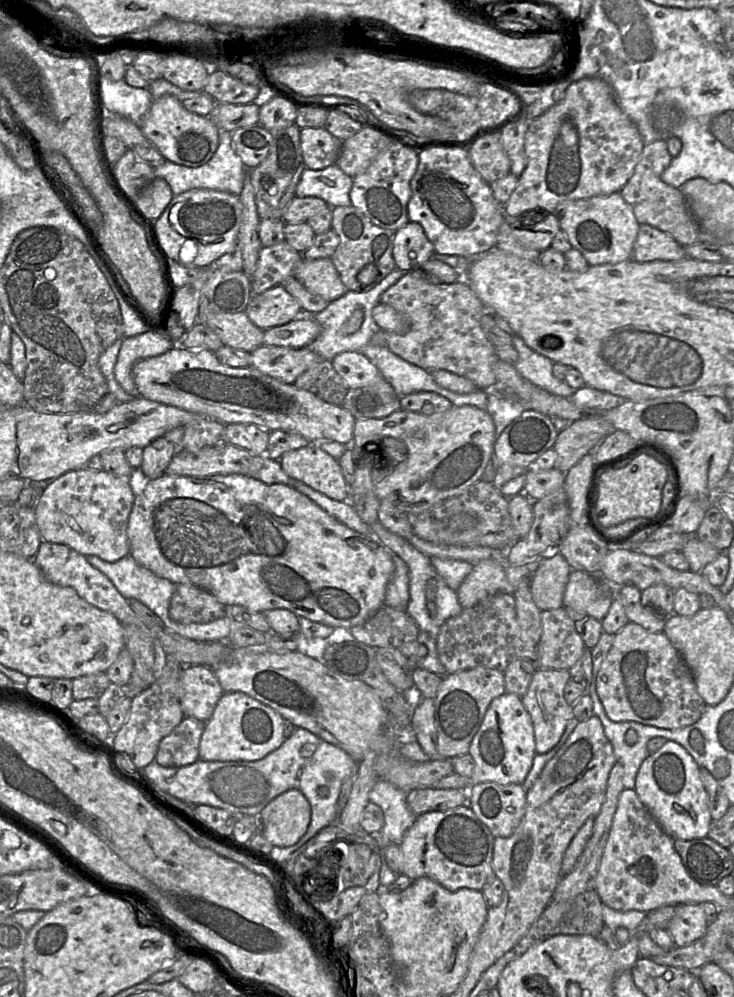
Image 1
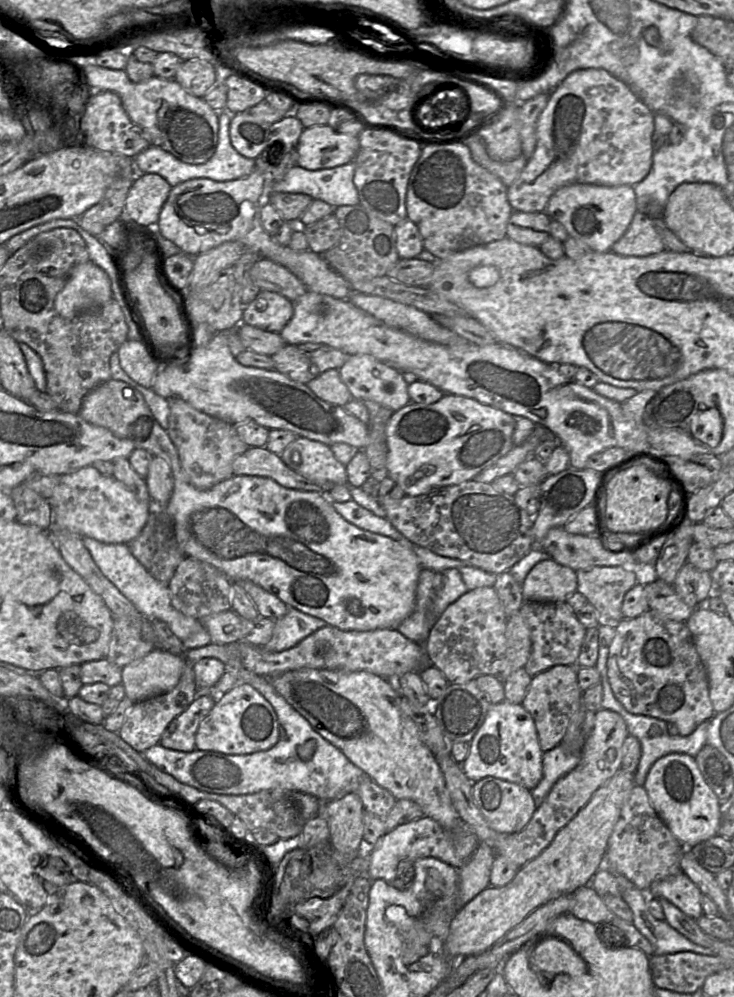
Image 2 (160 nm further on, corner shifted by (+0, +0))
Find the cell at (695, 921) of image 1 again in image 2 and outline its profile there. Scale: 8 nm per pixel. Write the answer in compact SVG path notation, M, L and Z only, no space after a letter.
M683 871L653 882L648 893L653 898L667 899L695 920L703 914L702 893Z

